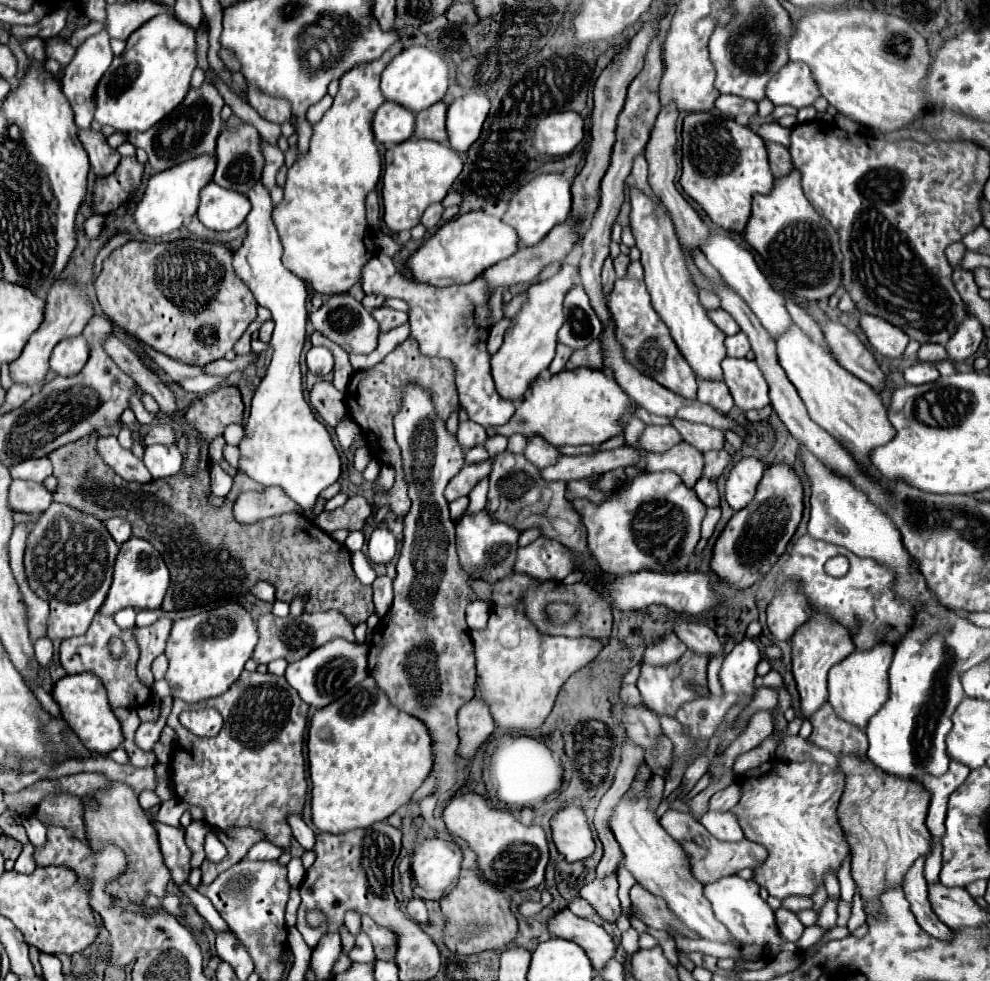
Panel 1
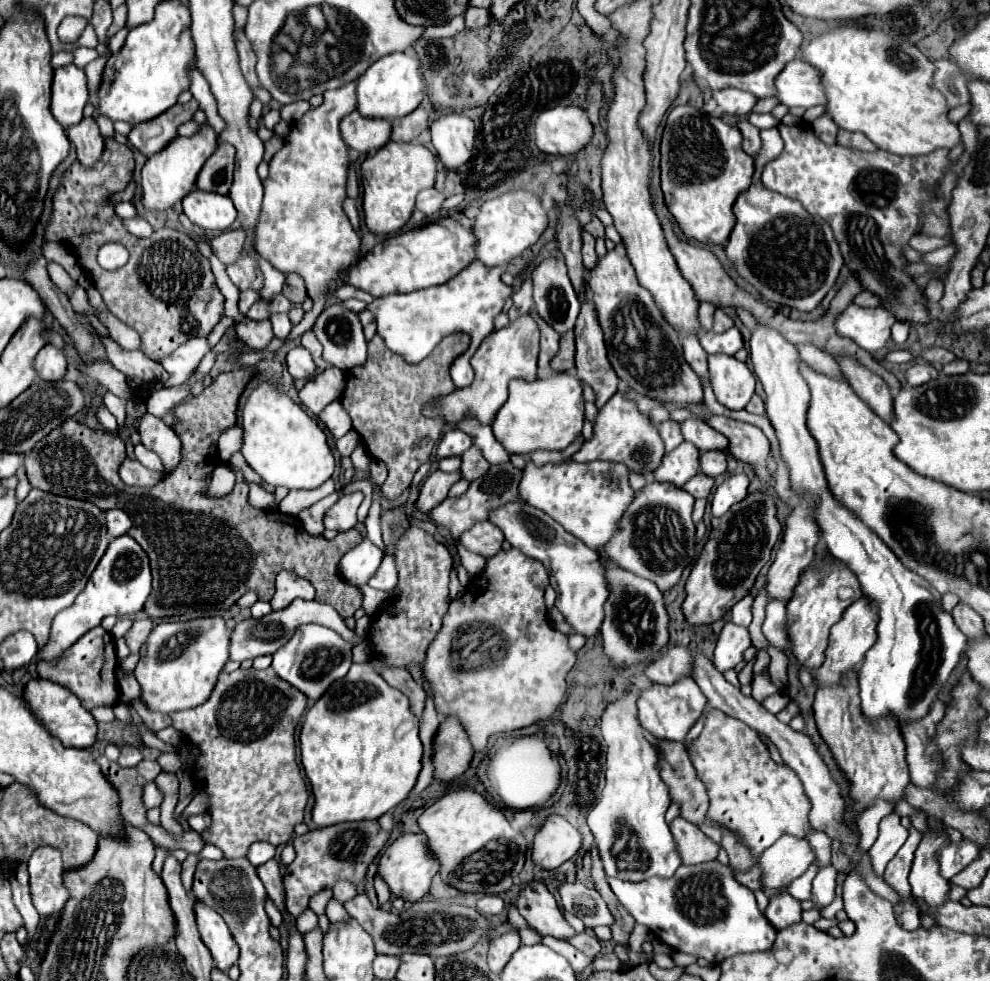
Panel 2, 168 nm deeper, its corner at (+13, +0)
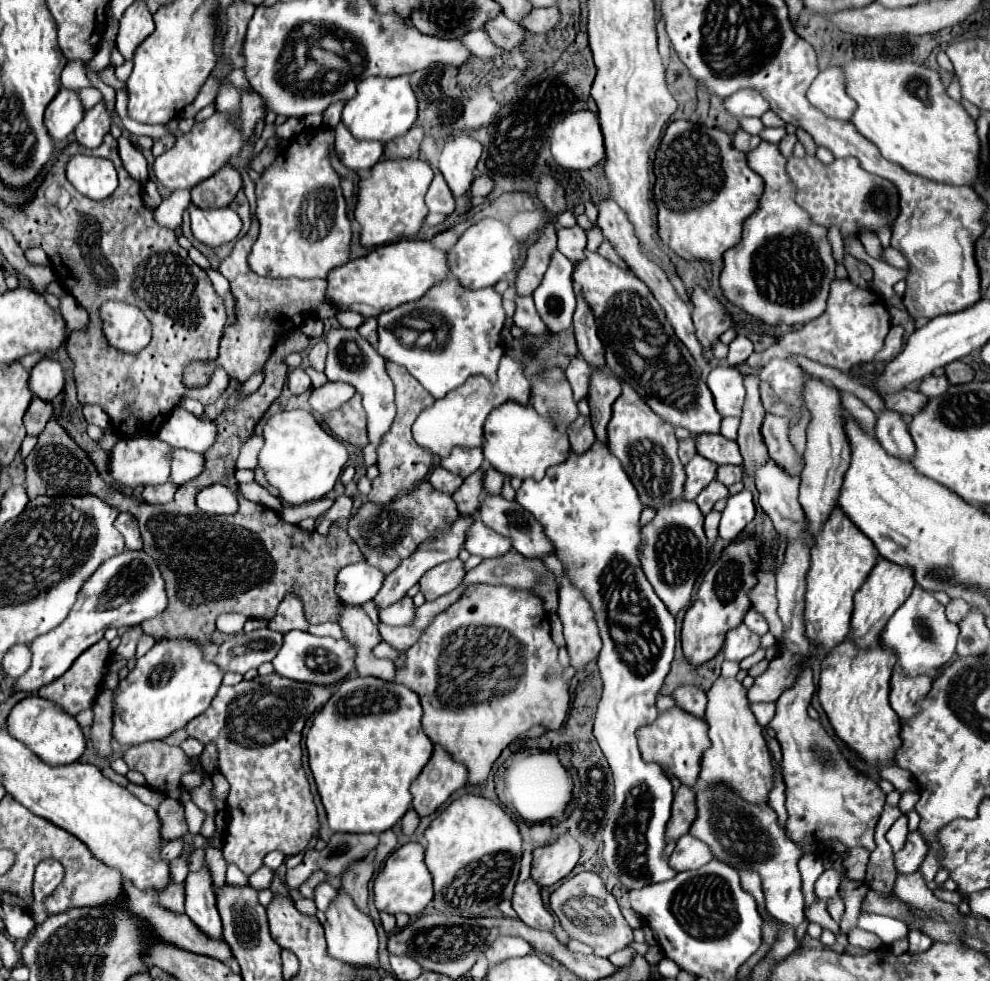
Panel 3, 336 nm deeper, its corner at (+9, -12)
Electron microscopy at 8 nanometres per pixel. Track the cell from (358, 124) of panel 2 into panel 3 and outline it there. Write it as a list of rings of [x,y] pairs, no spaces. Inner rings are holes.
[[[339,122],[335,128],[335,148],[341,162],[353,172],[373,168],[373,164],[377,164],[383,156],[383,142],[357,140],[343,122]]]

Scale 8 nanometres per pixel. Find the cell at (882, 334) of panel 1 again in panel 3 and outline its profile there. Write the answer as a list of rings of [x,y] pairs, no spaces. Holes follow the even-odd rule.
[[[833,280],[833,288],[827,300],[827,310],[823,312],[821,318],[807,322],[801,330],[793,334],[785,334],[769,350],[761,354],[753,352],[753,356],[749,356],[749,360],[746,360],[746,364],[757,368],[773,356],[787,358],[789,354],[803,354],[815,362],[821,362],[845,372],[857,366],[859,362],[871,362],[875,354],[883,348],[883,340],[889,328],[891,328],[891,322],[889,322],[887,306],[879,302],[879,296],[875,292],[857,288],[849,280]]]

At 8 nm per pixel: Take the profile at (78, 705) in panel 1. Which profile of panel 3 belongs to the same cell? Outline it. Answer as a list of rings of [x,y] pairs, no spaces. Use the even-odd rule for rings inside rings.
[[[27,696],[21,702],[17,702],[7,718],[7,728],[23,744],[27,744],[27,748],[31,748],[37,756],[41,756],[41,760],[49,760],[53,764],[77,762],[87,746],[87,738],[75,716],[63,712],[61,706],[51,704],[41,696]]]

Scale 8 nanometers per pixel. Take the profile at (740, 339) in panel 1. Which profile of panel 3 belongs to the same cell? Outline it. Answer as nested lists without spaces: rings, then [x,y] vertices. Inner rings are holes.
[[[737,336],[731,344],[729,344],[729,354],[725,358],[725,362],[729,366],[737,366],[737,364],[743,364],[749,356],[753,354],[753,344],[749,338],[745,336]]]

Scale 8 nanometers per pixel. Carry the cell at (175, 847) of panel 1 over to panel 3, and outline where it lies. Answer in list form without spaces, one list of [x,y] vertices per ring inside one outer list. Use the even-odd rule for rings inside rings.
[[[177,858],[177,860],[169,862],[169,870],[171,870],[171,884],[181,884],[189,874],[189,868],[187,868],[183,858]]]

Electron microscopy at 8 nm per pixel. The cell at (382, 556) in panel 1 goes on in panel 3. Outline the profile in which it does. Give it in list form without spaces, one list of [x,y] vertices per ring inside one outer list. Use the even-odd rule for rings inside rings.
[[[355,562],[339,570],[335,592],[345,604],[361,606],[375,598],[383,580],[385,574],[379,568],[369,566],[367,562]]]

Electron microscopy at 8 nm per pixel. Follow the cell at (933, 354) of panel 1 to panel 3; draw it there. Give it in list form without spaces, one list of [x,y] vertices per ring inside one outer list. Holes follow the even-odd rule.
[[[951,362],[951,364],[947,364],[945,368],[945,376],[947,376],[947,380],[951,382],[951,384],[963,384],[963,382],[971,382],[973,380],[973,368],[969,366],[969,364],[965,364],[965,362]]]

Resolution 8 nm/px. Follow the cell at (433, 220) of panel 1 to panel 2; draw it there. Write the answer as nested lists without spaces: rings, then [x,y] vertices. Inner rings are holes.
[[[435,188],[421,190],[419,196],[417,196],[417,210],[425,212],[427,216],[431,216],[431,214],[439,212],[443,200],[445,200],[445,196],[443,196],[439,190],[435,190]]]

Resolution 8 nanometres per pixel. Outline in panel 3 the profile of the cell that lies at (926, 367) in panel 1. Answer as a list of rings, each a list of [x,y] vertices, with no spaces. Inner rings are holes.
[[[927,376],[927,378],[921,380],[921,386],[919,386],[919,390],[921,390],[927,398],[941,396],[947,388],[949,388],[949,380],[947,380],[945,376]]]

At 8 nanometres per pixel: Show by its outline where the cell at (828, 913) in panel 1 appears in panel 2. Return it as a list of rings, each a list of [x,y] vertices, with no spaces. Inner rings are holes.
[[[825,866],[817,872],[815,880],[813,880],[813,902],[819,902],[823,906],[831,904],[831,900],[835,898],[835,878],[837,878],[837,870],[833,866]]]

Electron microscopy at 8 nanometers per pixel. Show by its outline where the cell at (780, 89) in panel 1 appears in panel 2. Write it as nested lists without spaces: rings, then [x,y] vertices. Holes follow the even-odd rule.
[[[795,58],[777,76],[777,94],[785,106],[825,106],[825,88],[821,84],[821,74],[805,60]]]

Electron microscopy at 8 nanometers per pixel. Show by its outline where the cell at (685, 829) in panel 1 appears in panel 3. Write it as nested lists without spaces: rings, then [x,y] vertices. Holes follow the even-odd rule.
[[[685,834],[677,840],[677,846],[669,858],[669,866],[675,872],[683,872],[683,870],[697,870],[711,860],[713,860],[711,848],[701,840],[697,840],[695,836]]]

